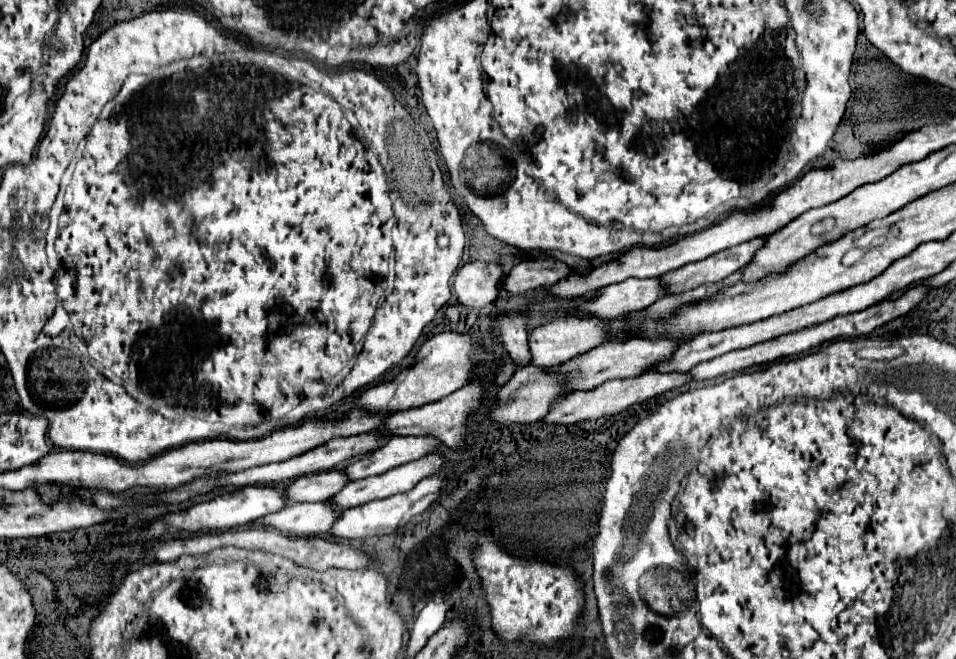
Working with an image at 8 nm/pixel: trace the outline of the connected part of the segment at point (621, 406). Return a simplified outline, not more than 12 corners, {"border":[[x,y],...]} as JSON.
{"border":[[648,370],[606,380],[554,404],[544,422],[574,424],[618,414],[692,380]]}

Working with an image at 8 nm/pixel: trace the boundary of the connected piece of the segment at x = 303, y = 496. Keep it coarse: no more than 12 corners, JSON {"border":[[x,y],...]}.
{"border":[[344,468],[296,478],[290,502],[326,502],[350,482]]}

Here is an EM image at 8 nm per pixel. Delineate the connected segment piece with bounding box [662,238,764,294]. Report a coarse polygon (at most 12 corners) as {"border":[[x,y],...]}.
{"border":[[764,238],[748,240],[662,276],[672,294],[744,268]]}

